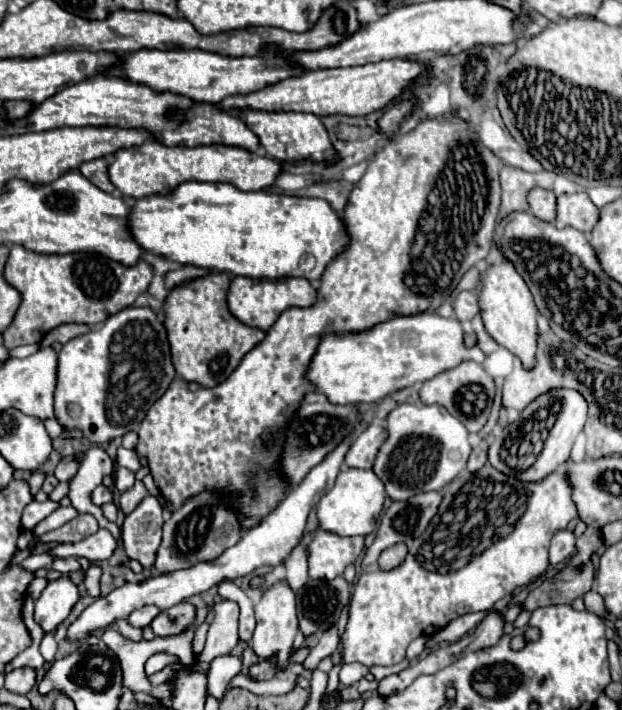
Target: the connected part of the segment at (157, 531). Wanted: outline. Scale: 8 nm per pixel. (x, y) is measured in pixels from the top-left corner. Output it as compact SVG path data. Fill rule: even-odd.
M146 496L136 510L126 514L122 524L122 542L128 558L138 560L144 568L154 568L156 550L162 538L164 510L156 496Z

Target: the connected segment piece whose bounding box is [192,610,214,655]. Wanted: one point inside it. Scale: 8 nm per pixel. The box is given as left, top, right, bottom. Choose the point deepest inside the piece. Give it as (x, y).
(199, 640)

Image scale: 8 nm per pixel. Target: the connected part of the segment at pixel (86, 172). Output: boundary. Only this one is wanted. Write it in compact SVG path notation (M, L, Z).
M98 158L98 160L90 160L90 162L84 162L78 170L84 178L88 178L94 186L98 186L100 190L112 194L116 190L116 186L110 182L110 176L108 176L108 168L110 168L110 162L106 158Z

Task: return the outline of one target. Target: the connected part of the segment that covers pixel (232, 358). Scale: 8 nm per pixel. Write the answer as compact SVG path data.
M208 274L184 286L174 288L164 304L166 332L172 350L172 362L178 378L196 382L202 388L222 384L240 364L240 360L264 340L264 332L236 320L226 304L230 280L226 274Z

